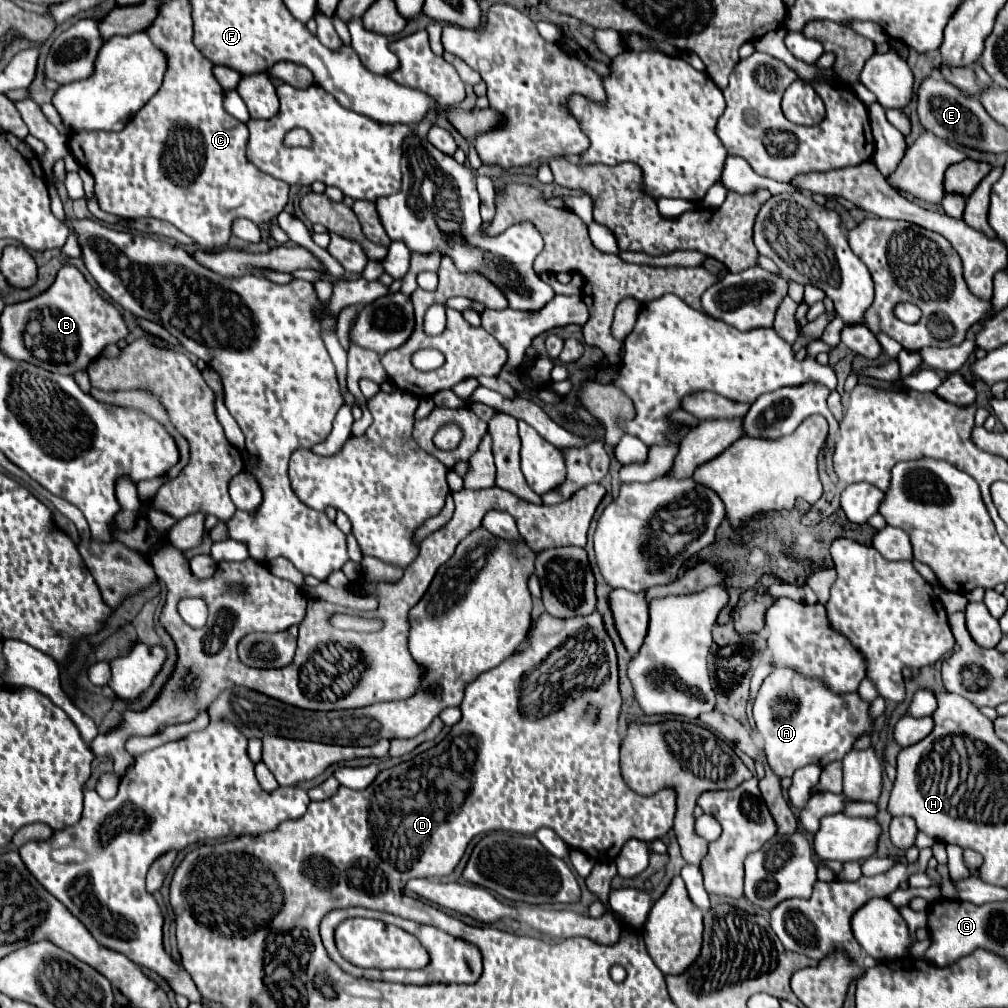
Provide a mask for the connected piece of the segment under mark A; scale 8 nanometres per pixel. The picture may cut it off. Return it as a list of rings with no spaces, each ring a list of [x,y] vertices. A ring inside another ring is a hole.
[[[790,667],[774,669],[760,685],[760,691],[754,699],[754,721],[760,735],[764,737],[764,751],[768,763],[774,769],[774,773],[778,773],[778,777],[792,777],[796,769],[810,763],[826,767],[832,761],[840,761],[854,747],[858,737],[872,735],[874,731],[874,719],[870,717],[870,703],[864,701],[856,691],[844,695],[834,693],[822,679],[806,677]]]

